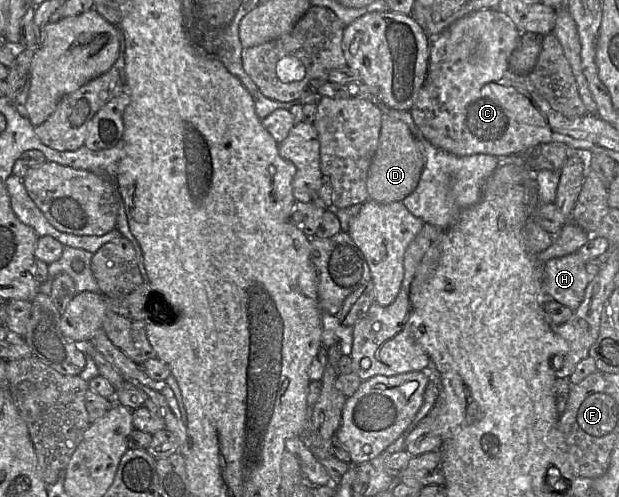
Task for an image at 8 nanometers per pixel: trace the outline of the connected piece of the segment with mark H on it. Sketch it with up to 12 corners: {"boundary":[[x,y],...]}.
{"boundary":[[577,252],[544,263],[545,296],[573,312],[590,279]]}

